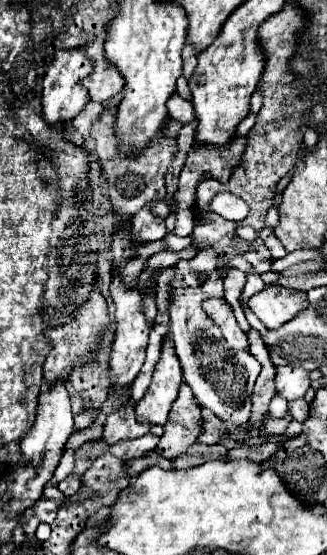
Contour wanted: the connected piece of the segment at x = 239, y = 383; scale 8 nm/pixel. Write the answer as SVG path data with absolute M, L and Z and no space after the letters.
M235 257L230 261L226 269L216 268L202 285L191 288L184 281L182 275L176 273L176 281L174 281L174 293L172 293L172 305L170 305L170 333L172 333L172 341L176 347L176 355L182 363L182 371L184 371L184 381L192 387L194 397L198 399L198 405L210 409L218 419L222 421L230 421L234 425L244 425L250 417L250 395L254 389L254 381L260 373L260 363L250 355L250 353L230 353L230 349L226 347L226 341L222 341L222 333L218 329L218 325L214 325L206 313L202 311L202 301L208 297L223 296L223 280L227 276L228 270L238 268L244 273L251 271L251 264L243 257Z

